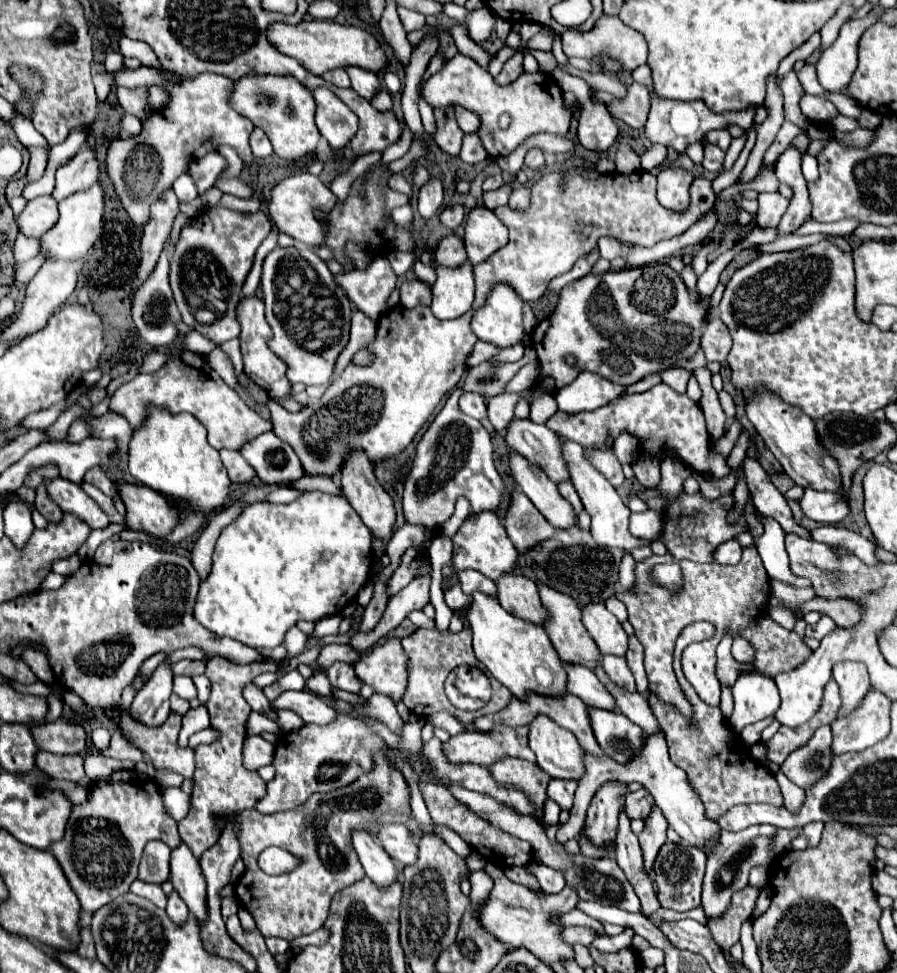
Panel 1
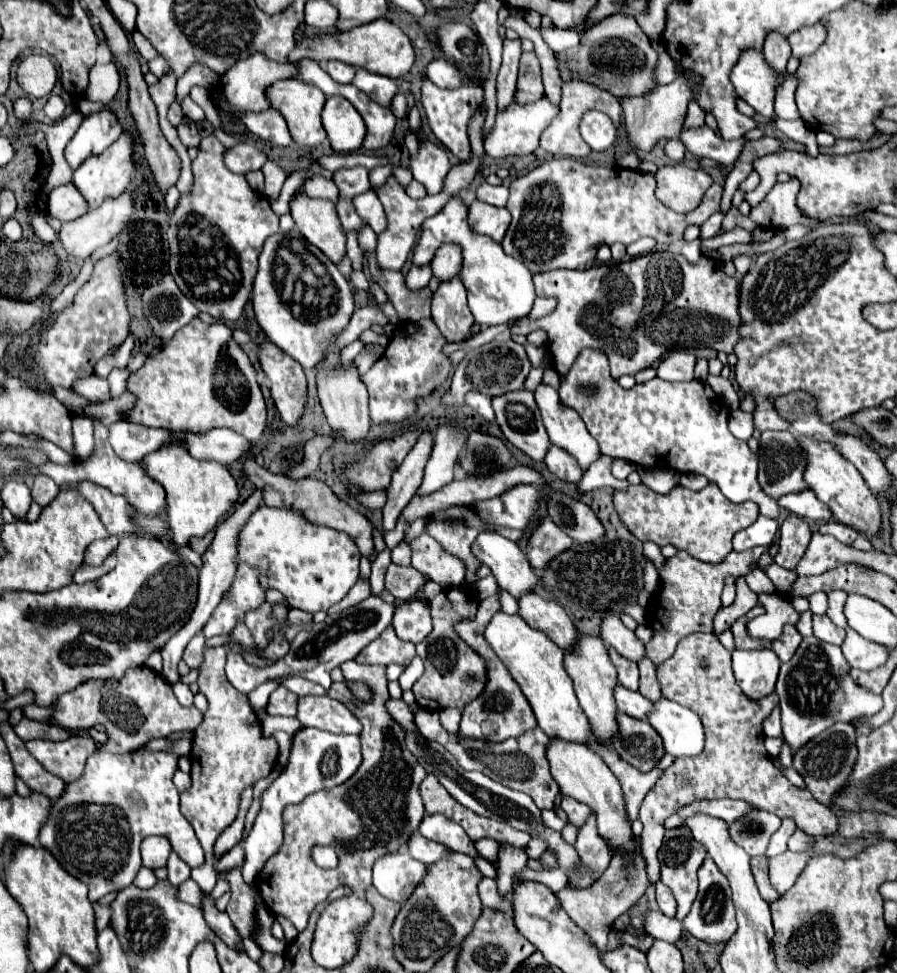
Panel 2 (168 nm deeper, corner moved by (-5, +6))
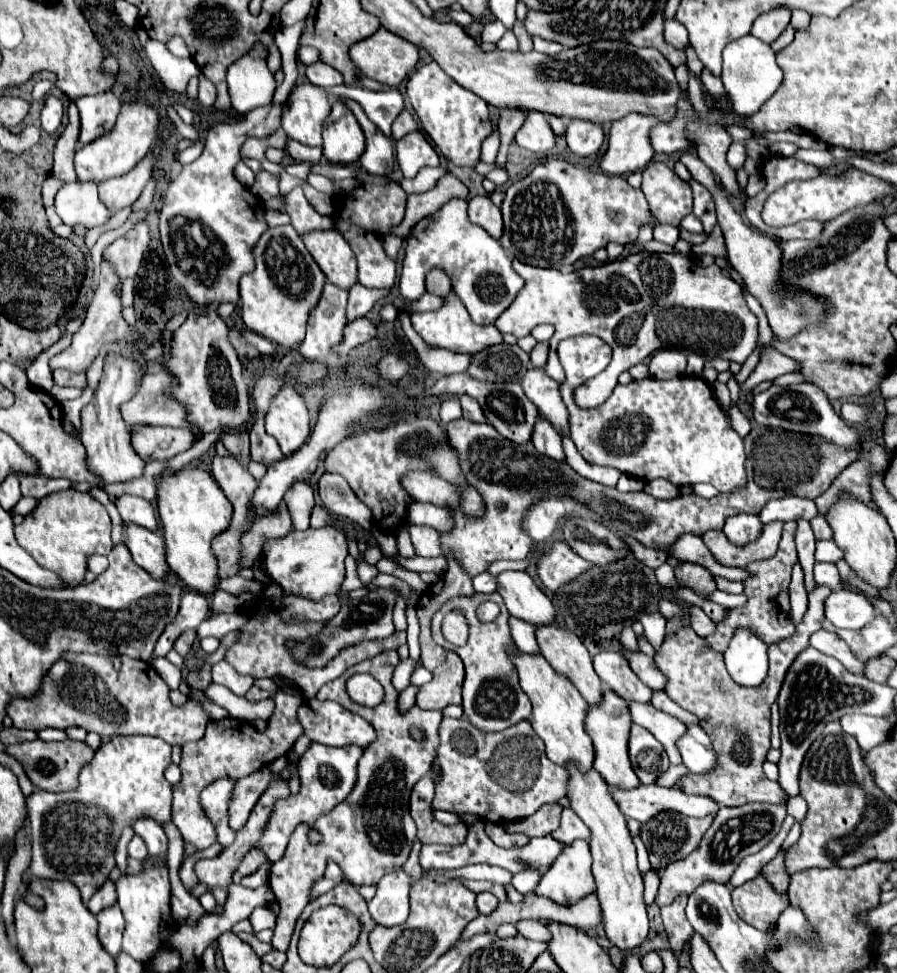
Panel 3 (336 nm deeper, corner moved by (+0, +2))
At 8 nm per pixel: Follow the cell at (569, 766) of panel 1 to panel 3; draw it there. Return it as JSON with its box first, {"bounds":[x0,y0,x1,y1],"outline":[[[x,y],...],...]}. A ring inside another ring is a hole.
{"bounds":[568,766,648,952],"outline":[[[570,766],[568,772],[570,772],[570,780],[568,780],[570,808],[592,830],[592,838],[590,838],[590,850],[594,858],[592,874],[598,886],[596,896],[602,908],[602,924],[604,924],[606,938],[620,950],[630,952],[632,948],[638,948],[646,940],[648,916],[646,916],[646,904],[642,900],[642,890],[644,890],[642,876],[636,868],[636,848],[626,828],[626,818],[618,810],[618,806],[614,806],[614,800],[610,796],[610,786],[596,770],[580,774]]]}

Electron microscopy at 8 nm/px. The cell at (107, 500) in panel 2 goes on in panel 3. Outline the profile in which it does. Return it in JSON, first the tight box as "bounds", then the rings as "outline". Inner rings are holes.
{"bounds":[124,524,170,580],"outline":[[[126,524],[124,544],[128,546],[134,562],[154,580],[166,580],[170,576],[170,568],[166,566],[166,544],[158,532],[136,524]]]}

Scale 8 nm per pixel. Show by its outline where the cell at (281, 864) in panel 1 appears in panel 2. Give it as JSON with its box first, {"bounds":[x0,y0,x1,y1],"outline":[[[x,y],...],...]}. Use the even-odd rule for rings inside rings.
{"bounds":[313,846,339,868],"outline":[[[323,846],[313,848],[313,860],[323,868],[335,868],[339,862],[337,854],[331,848],[323,848]]]}

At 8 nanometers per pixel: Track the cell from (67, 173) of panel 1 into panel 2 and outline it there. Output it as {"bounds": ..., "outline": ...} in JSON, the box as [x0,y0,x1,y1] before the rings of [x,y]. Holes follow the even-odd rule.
{"bounds":[65,110,121,170],"outline":[[[103,110],[85,116],[77,134],[65,148],[67,164],[75,170],[83,164],[91,154],[101,154],[107,146],[111,146],[121,136],[121,126],[113,112]]]}

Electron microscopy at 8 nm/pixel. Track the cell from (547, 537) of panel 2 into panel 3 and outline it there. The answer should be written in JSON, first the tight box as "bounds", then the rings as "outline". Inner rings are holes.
{"bounds":[538,542,590,592],"outline":[[[564,542],[550,544],[550,548],[540,556],[538,564],[538,576],[552,592],[560,590],[586,570],[590,570],[590,564]]]}

